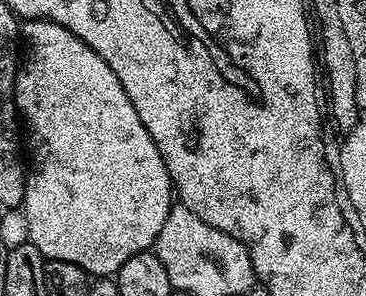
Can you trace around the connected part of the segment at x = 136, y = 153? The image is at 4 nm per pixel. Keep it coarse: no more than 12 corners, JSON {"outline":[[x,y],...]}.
{"outline":[[22,26],[22,213],[45,259],[112,276],[174,205],[110,64]]}

